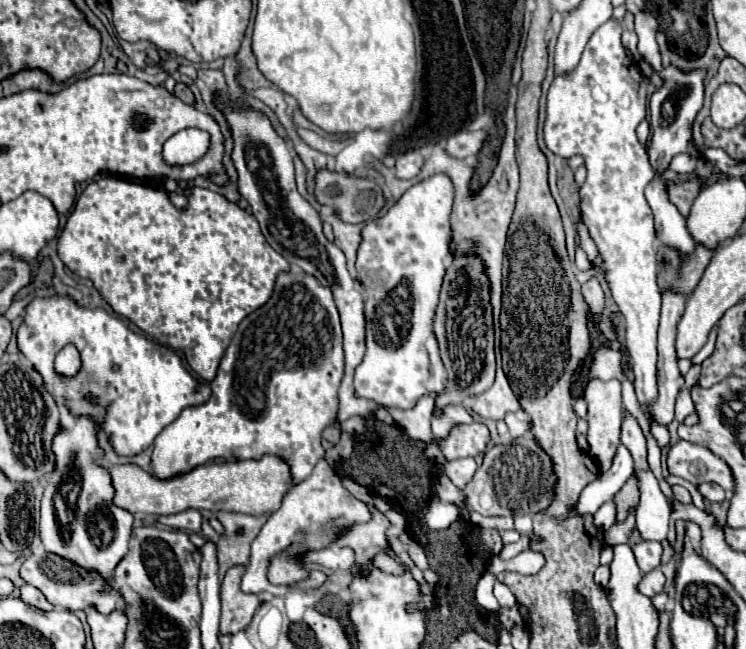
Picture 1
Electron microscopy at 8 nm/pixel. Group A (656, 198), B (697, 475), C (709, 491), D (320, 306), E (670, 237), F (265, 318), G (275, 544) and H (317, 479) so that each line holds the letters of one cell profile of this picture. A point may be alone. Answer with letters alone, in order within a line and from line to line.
A E
B
C
D F
G H

